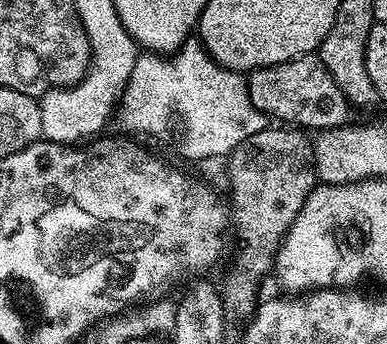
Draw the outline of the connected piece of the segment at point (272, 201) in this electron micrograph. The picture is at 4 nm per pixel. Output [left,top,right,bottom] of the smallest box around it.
[221,128,317,323]

